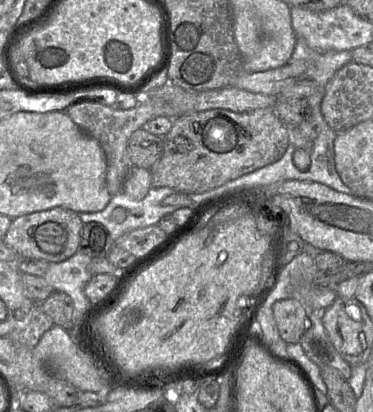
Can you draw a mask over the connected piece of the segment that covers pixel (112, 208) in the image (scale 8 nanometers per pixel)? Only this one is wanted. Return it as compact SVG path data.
M151 187L142 200L135 200L134 198L131 198L124 193L119 193L111 197L108 205L102 211L93 213L78 213L78 215L82 220L83 224L87 222L97 222L102 224L107 229L110 237L113 239L115 246L115 241L118 238L120 238L123 234L138 228L145 228L151 225L158 225L158 222L163 216L171 215L172 205L163 206L162 200L164 200L167 196L173 195L174 193L177 193L177 191L169 187Z

